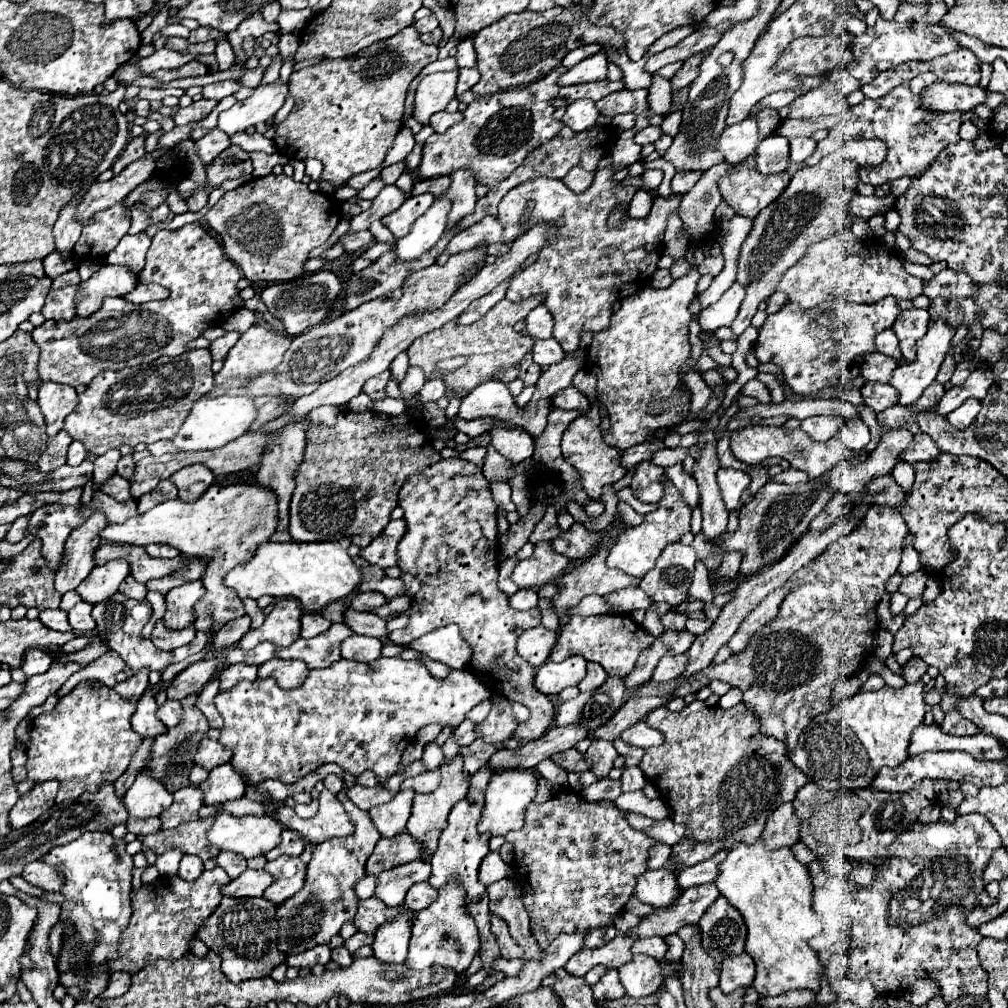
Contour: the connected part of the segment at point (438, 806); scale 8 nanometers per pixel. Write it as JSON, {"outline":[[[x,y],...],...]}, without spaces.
{"outline":[[[457,754],[451,760],[445,760],[439,766],[439,772],[441,772],[441,784],[437,786],[435,792],[431,792],[431,794],[415,794],[411,818],[407,822],[407,832],[411,832],[411,836],[415,836],[417,840],[423,840],[425,842],[427,856],[431,856],[431,852],[435,852],[437,838],[441,836],[441,832],[447,826],[447,816],[449,816],[451,808],[459,800],[463,800],[465,794],[467,794],[467,790],[469,790],[469,778],[463,776],[463,756],[461,754]]]}

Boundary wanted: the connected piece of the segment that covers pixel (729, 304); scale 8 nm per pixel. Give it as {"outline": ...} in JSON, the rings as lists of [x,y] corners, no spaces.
{"outline":[[[735,282],[715,304],[711,304],[709,308],[699,312],[701,330],[715,332],[721,326],[731,326],[741,308],[743,298],[745,298],[743,286],[739,282]]]}

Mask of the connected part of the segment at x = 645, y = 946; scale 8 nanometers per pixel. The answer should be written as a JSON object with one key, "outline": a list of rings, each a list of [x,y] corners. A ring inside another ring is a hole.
{"outline":[[[659,936],[639,938],[633,944],[633,954],[647,954],[647,956],[653,956],[655,960],[663,960],[665,952],[667,952],[667,946],[665,946],[663,938],[659,938]]]}

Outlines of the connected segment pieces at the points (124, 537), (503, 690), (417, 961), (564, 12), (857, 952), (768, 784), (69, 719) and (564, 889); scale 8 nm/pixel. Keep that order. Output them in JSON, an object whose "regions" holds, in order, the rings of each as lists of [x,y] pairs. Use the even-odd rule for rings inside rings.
{"regions":[[[[235,484],[235,486],[211,486],[195,502],[183,502],[179,498],[157,504],[153,510],[133,516],[121,524],[109,524],[99,538],[121,544],[169,544],[185,556],[207,556],[211,564],[203,578],[207,594],[195,606],[195,616],[211,616],[213,624],[227,624],[245,614],[243,604],[231,588],[223,584],[227,572],[239,564],[247,564],[259,544],[267,542],[277,526],[277,500],[275,494],[259,488],[255,484]]],[[[447,458],[439,460],[437,464],[425,468],[423,472],[413,474],[407,478],[403,488],[399,490],[399,506],[405,512],[407,532],[399,542],[399,568],[403,570],[401,578],[407,584],[407,596],[411,596],[411,608],[407,614],[411,616],[409,624],[403,630],[395,630],[389,634],[391,642],[409,646],[415,638],[447,626],[447,622],[453,622],[461,628],[463,638],[473,648],[473,658],[469,664],[469,672],[473,676],[479,676],[487,688],[493,690],[493,694],[501,694],[513,702],[519,702],[529,708],[531,718],[517,726],[514,736],[521,740],[537,740],[549,726],[555,716],[555,708],[551,700],[537,692],[533,686],[535,668],[531,668],[527,662],[523,662],[515,652],[515,642],[521,636],[523,630],[539,626],[541,624],[541,610],[533,608],[527,612],[513,610],[507,602],[507,594],[503,594],[497,586],[497,574],[499,574],[499,538],[497,538],[497,504],[493,500],[493,492],[489,482],[485,480],[481,468],[473,462],[467,462],[463,458]]],[[[451,884],[451,888],[443,888],[439,898],[425,910],[415,916],[413,936],[405,966],[413,970],[425,970],[433,964],[441,964],[445,968],[455,970],[457,974],[467,970],[475,954],[479,952],[479,934],[471,916],[463,908],[463,888],[459,884]]],[[[573,2],[569,8],[553,6],[543,12],[525,10],[519,14],[505,16],[503,20],[499,20],[499,24],[491,24],[491,28],[483,28],[483,32],[473,36],[477,68],[481,72],[481,80],[473,86],[473,92],[477,96],[485,96],[543,78],[547,72],[561,64],[567,52],[583,44],[609,46],[611,50],[623,54],[625,52],[623,32],[615,30],[613,26],[597,26],[589,22],[593,4],[595,2],[587,6],[577,6],[577,2]]],[[[979,814],[957,816],[955,822],[935,822],[935,824],[915,822],[915,824],[907,826],[907,830],[901,836],[897,836],[895,842],[889,844],[889,848],[887,848],[887,856],[889,856],[887,864],[889,866],[879,866],[873,884],[855,888],[855,892],[849,898],[849,908],[847,910],[849,910],[851,920],[853,920],[853,930],[851,930],[851,972],[849,972],[849,978],[851,980],[867,978],[867,980],[871,980],[871,984],[875,986],[875,990],[881,996],[895,996],[895,994],[905,992],[915,980],[919,980],[923,976],[929,976],[929,978],[933,978],[941,986],[941,994],[943,994],[943,1000],[947,1004],[951,1000],[959,998],[959,996],[969,996],[969,994],[971,996],[985,998],[987,996],[987,972],[983,970],[981,960],[979,960],[979,954],[977,954],[977,944],[983,940],[983,936],[979,934],[977,928],[973,928],[973,926],[967,924],[967,914],[977,906],[977,894],[981,894],[985,890],[983,870],[987,868],[987,862],[989,862],[993,850],[999,848],[999,846],[1001,846],[999,832],[989,824],[989,820],[985,816],[979,816]]],[[[701,700],[687,704],[681,712],[671,712],[665,706],[653,710],[647,724],[665,736],[665,742],[657,748],[645,750],[639,768],[645,778],[661,792],[669,792],[671,818],[687,824],[687,836],[699,836],[699,840],[719,840],[719,836],[731,836],[745,844],[759,840],[767,814],[779,804],[789,802],[809,782],[809,778],[793,766],[785,756],[785,744],[775,738],[763,738],[759,732],[759,718],[741,702],[729,710],[719,706],[707,706]]],[[[81,682],[63,696],[49,714],[41,714],[33,720],[31,742],[27,748],[29,760],[25,764],[29,772],[27,778],[35,784],[59,778],[61,786],[57,802],[75,798],[87,788],[97,788],[103,780],[117,780],[143,742],[131,726],[133,714],[135,704],[117,696],[115,690],[107,686],[91,690],[87,682]]],[[[563,788],[563,790],[555,790],[553,796],[543,802],[543,804],[537,804],[537,802],[531,802],[527,806],[527,814],[525,814],[525,826],[521,830],[515,830],[515,832],[509,832],[505,836],[505,840],[509,840],[513,846],[515,846],[515,880],[519,882],[521,890],[523,890],[523,904],[525,904],[525,910],[529,912],[529,918],[531,918],[531,932],[535,936],[535,940],[539,942],[541,948],[547,948],[551,944],[551,940],[555,940],[555,936],[559,934],[571,934],[571,932],[581,932],[583,928],[587,930],[593,930],[593,928],[599,928],[599,926],[609,926],[613,924],[613,916],[617,912],[621,912],[625,908],[625,902],[629,900],[629,896],[633,894],[633,888],[637,884],[637,876],[641,872],[647,870],[647,858],[649,858],[649,850],[651,846],[657,842],[653,840],[651,836],[647,836],[645,832],[637,832],[629,826],[627,822],[627,812],[621,812],[613,806],[613,802],[607,802],[607,800],[601,800],[601,802],[587,802],[579,792],[575,790],[569,790],[569,788]]]]}

